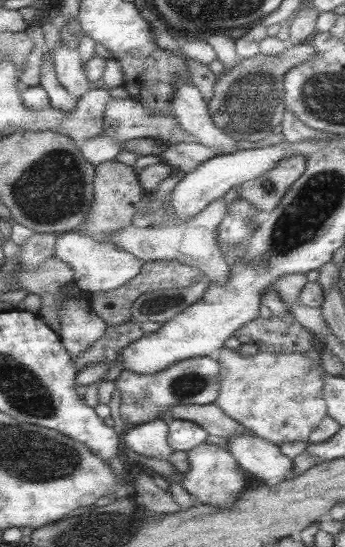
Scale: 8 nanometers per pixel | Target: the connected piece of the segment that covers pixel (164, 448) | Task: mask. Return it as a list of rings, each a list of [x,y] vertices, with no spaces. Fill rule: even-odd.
[[[155,419],[130,428],[124,437],[124,447],[147,459],[169,459],[174,449],[168,444],[168,424]]]

